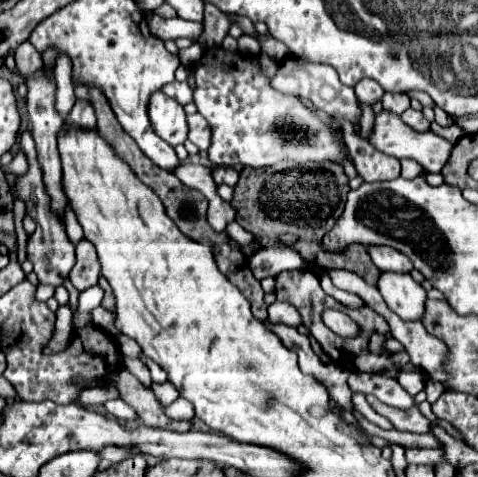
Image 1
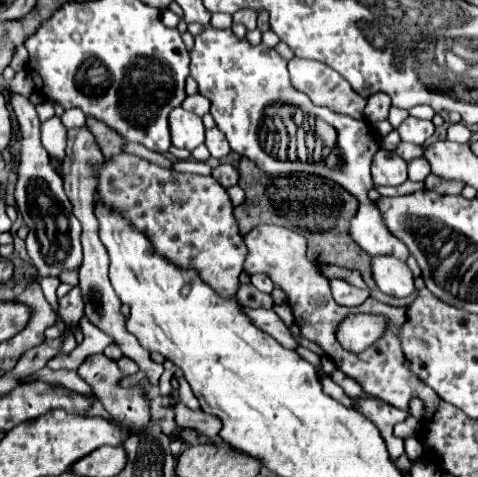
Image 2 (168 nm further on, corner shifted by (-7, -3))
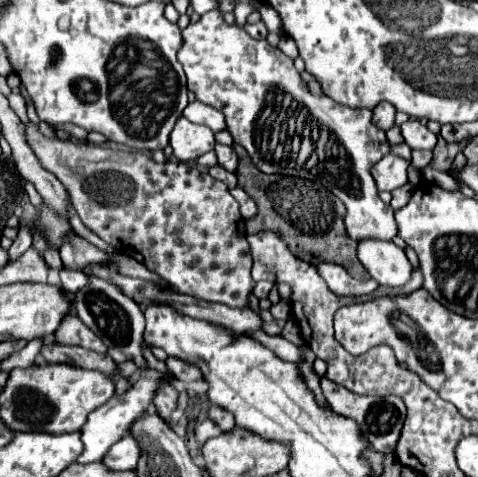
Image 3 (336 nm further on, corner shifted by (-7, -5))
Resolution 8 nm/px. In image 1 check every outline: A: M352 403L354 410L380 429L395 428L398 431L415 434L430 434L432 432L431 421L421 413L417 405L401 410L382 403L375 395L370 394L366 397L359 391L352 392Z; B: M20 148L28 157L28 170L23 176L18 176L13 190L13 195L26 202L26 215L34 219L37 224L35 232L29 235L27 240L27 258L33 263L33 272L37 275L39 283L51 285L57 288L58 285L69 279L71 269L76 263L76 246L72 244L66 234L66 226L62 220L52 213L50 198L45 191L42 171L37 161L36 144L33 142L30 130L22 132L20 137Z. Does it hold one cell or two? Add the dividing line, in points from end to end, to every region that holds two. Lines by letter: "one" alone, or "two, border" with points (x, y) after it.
A: two, border (367, 397), (369, 405), (377, 413), (384, 416), (394, 427)
B: one

